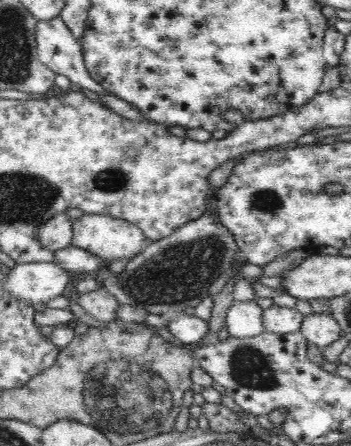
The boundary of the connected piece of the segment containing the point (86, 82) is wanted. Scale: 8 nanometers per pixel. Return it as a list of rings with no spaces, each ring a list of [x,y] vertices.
[[[60,16],[48,21],[38,20],[35,40],[40,61],[47,68],[65,75],[71,83],[78,83],[81,89],[94,91],[99,96],[106,95],[107,91],[92,79],[85,66],[82,46]]]

